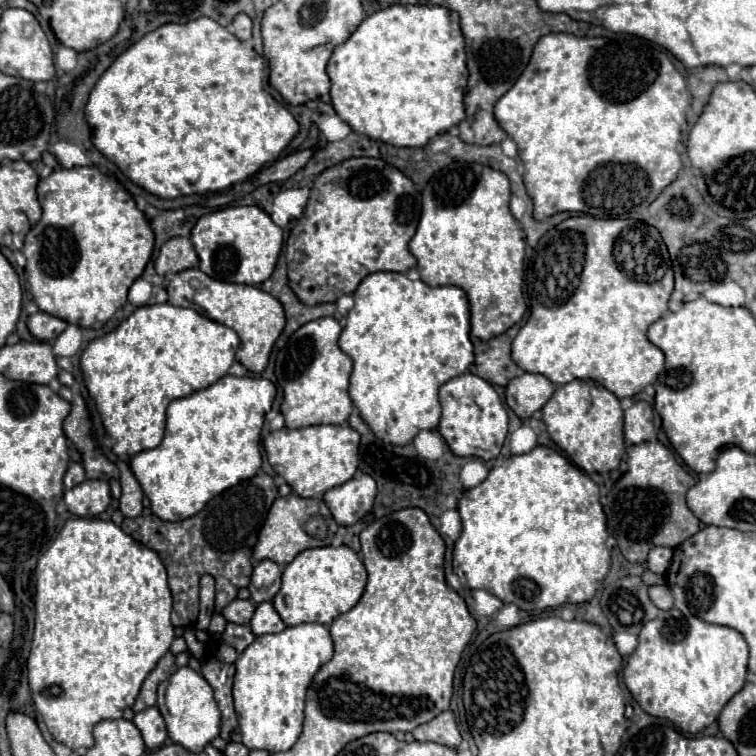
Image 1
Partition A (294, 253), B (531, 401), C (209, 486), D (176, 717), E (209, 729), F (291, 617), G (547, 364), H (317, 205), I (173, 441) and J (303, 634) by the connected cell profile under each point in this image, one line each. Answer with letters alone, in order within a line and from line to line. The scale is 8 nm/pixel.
A H
B
C I
D E
F
G
J

